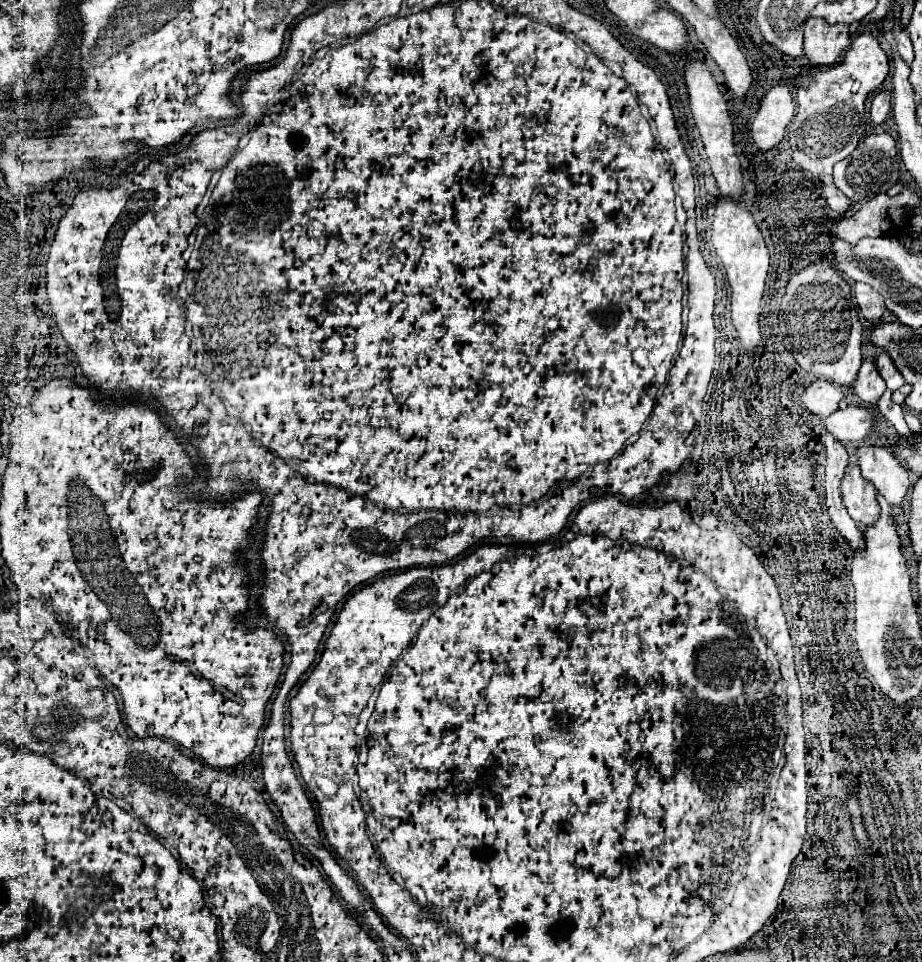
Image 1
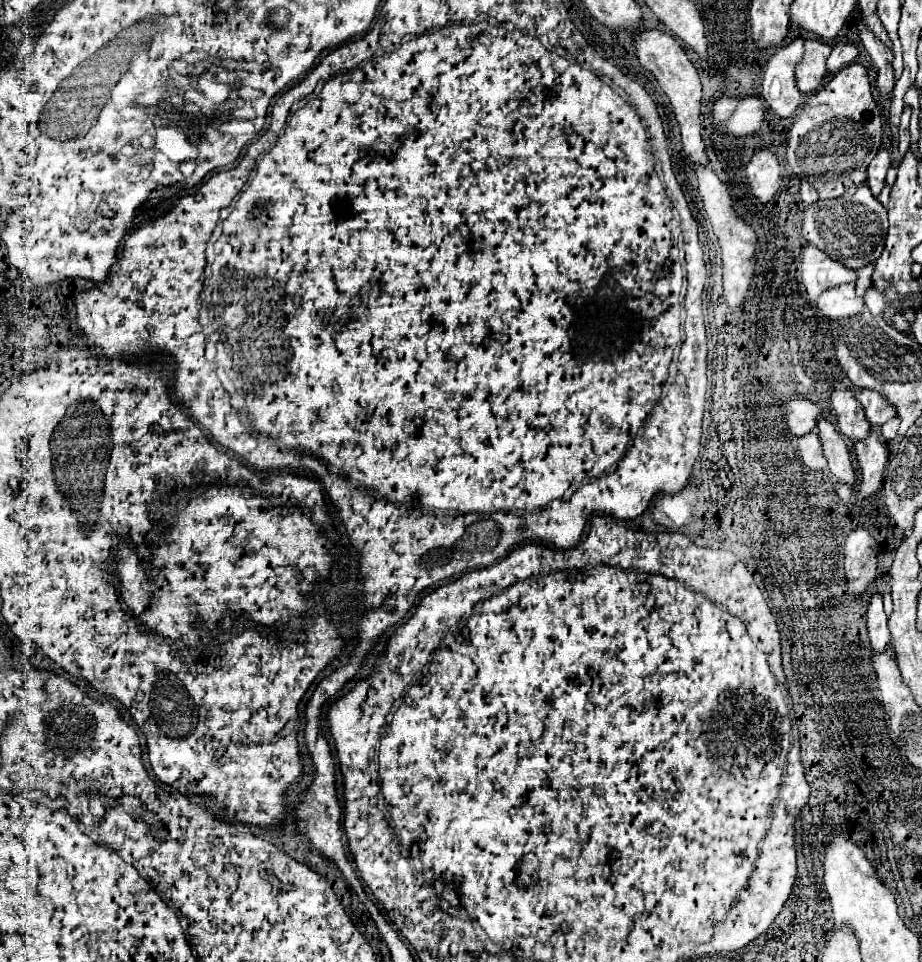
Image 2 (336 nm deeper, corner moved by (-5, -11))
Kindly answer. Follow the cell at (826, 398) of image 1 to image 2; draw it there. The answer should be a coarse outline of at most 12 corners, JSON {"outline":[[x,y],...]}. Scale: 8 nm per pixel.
{"outline":[[792,395],[784,405],[784,425],[798,441],[814,431],[820,408]]}

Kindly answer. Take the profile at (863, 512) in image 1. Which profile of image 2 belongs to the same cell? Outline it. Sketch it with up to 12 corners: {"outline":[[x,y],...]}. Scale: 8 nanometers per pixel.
{"outline":[[866,529],[846,537],[844,567],[850,595],[876,577],[878,543]]}

